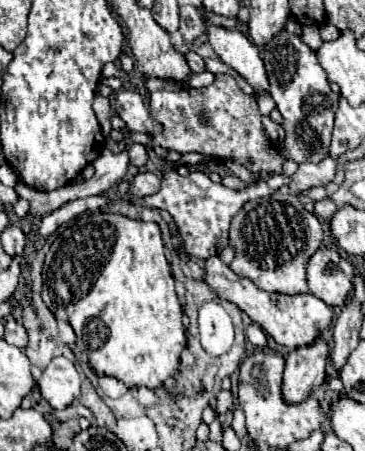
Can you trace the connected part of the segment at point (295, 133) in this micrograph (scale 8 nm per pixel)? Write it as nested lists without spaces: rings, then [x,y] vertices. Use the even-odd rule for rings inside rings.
[[[282,29],[262,47],[262,59],[270,81],[270,95],[284,117],[286,139],[280,145],[282,155],[286,159],[294,159],[296,163],[322,161],[328,155],[326,149],[330,143],[330,129],[334,125],[334,105],[338,107],[338,95],[332,93],[316,53],[302,41],[300,35],[292,35]]]

